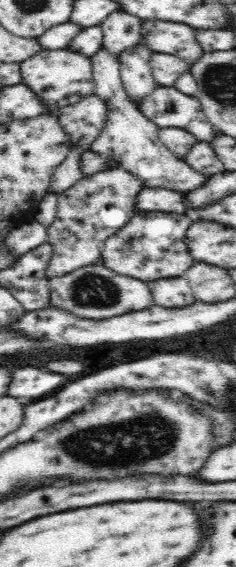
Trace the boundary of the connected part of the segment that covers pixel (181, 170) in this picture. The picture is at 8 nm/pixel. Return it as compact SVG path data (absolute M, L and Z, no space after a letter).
M101 45L89 59L93 69L94 94L108 107L106 126L102 129L103 133L92 143L91 150L107 158L115 167L133 173L145 183L145 187L161 187L171 191L193 191L201 187L207 177L193 171L185 161L175 157L163 142L159 141L158 125L145 117L128 97L120 78L121 67L117 54Z

